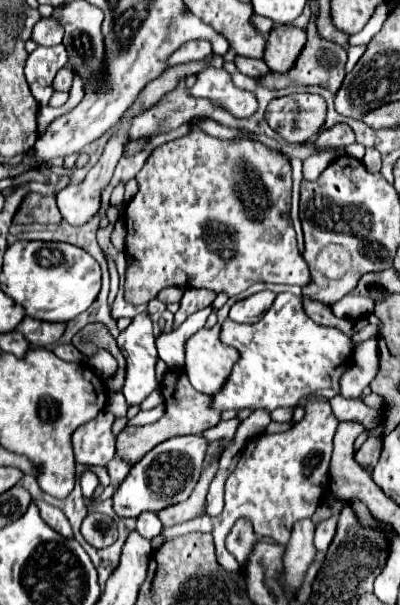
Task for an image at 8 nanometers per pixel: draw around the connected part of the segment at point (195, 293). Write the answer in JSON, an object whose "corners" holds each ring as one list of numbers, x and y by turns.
{"corners":[[187,288,183,292,183,298,181,298,181,308,177,310,175,318,173,318,173,328,181,326,189,314,197,312,197,310,203,310,205,306,209,306,211,302,215,300,217,294,215,292,209,292,209,289,205,288]]}

